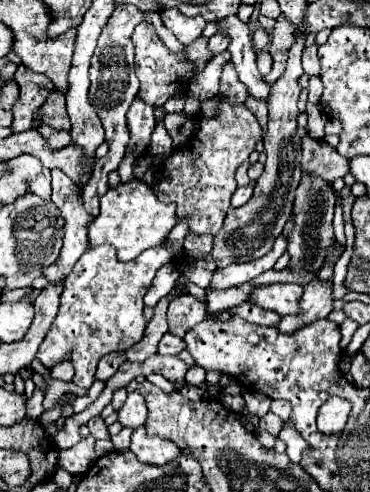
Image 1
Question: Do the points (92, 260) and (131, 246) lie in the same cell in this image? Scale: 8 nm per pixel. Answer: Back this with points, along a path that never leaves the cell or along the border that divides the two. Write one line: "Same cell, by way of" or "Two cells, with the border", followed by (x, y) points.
Two cells, with the border (90, 247), (109, 244), (116, 248), (117, 259), (120, 259), (122, 262), (129, 262), (137, 258), (144, 250), (159, 246), (164, 240), (167, 240)

